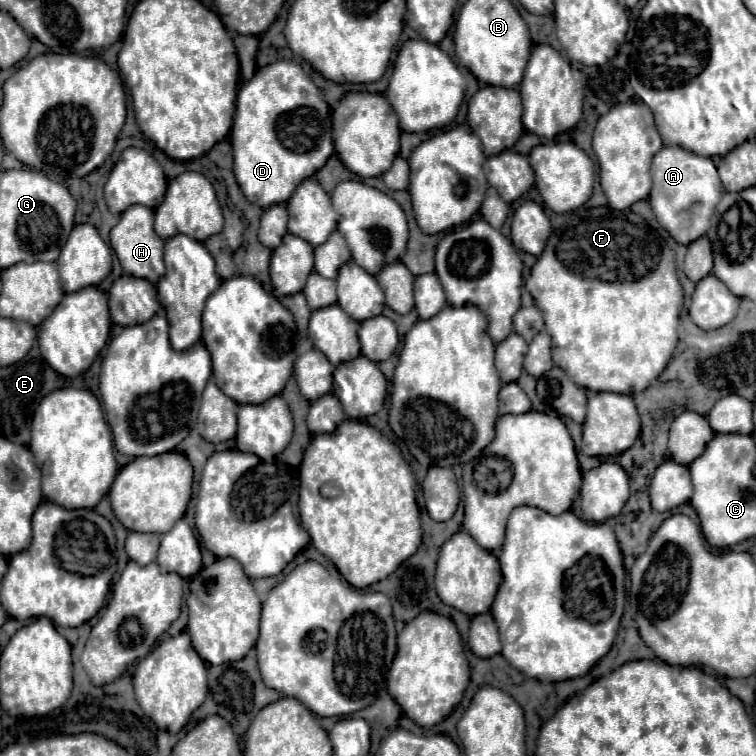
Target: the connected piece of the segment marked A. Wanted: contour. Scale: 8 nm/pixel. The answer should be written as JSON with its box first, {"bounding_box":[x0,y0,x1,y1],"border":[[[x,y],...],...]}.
{"bounding_box":[649,146,723,244],"border":[[[665,146],[659,154],[655,154],[651,174],[653,190],[649,194],[649,204],[657,222],[679,244],[691,244],[693,240],[701,238],[709,230],[717,202],[723,194],[723,186],[713,160],[697,156],[679,146]]]}

